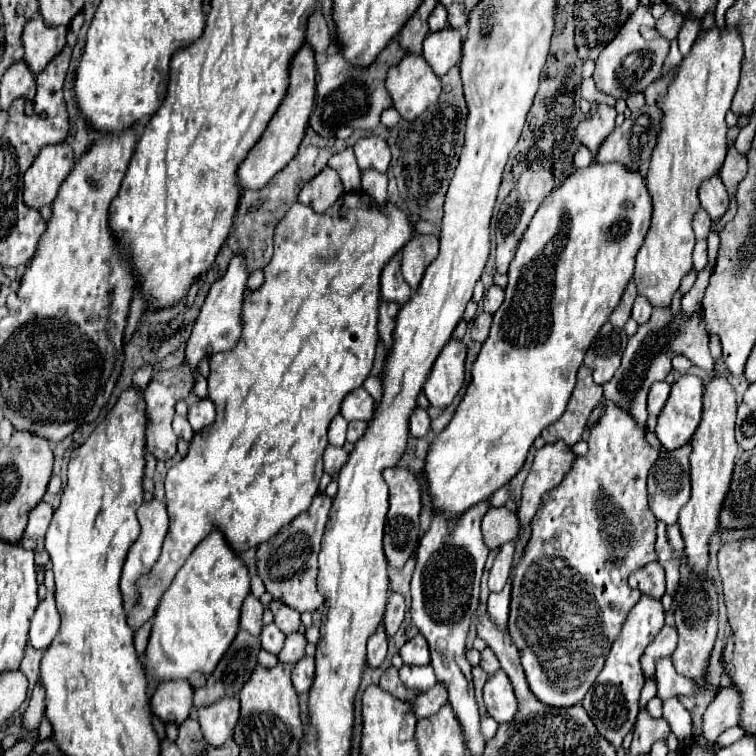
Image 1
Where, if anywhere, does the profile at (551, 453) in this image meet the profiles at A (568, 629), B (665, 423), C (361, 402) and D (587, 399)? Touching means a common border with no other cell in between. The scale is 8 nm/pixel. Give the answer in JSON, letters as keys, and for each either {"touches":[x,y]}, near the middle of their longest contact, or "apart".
{"A":{"touches":[554,488]},"B":"apart","C":"apart","D":{"touches":[560,441]}}

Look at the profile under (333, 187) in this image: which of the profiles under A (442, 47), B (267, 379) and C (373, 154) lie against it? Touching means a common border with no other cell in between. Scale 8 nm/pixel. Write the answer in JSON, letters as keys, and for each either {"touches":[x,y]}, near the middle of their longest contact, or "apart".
{"A":"apart","B":{"touches":[314,210]},"C":"apart"}

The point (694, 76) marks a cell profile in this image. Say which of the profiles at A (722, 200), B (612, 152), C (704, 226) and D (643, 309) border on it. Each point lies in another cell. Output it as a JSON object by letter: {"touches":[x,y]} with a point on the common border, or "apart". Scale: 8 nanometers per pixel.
{"A":{"touches":[705,180]},"B":{"touches":[660,129]},"C":{"touches":[692,226]},"D":{"touches":[647,300]}}

